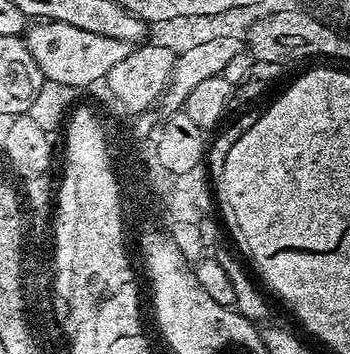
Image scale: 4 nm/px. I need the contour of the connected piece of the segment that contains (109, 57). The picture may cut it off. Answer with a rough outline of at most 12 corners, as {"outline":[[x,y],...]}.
{"outline":[[35,22],[24,38],[43,80],[101,84],[132,50],[76,25]]}

